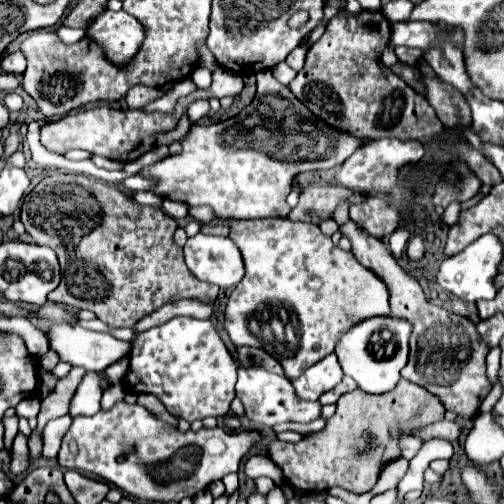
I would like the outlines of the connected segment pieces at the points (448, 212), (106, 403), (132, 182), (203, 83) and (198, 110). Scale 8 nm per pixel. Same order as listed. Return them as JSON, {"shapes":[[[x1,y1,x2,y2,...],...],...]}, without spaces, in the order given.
{"shapes":[[[454,202,454,204,450,204,446,210,444,210,444,214,440,216,440,224,444,224,444,226,452,226,452,224,456,224,456,220,458,220,458,212,460,212,460,204,458,202]],[[122,384,120,386,110,386,102,396,102,408,108,410,108,408,114,406,114,402,118,402,122,398,124,398,124,386]],[[136,175,126,179,122,186,128,190,141,190,150,191,156,186,157,180,143,177,142,175]],[[197,67,191,74,191,79,198,88,207,89,212,82,212,72,203,67]],[[198,100,198,102,194,102,194,104,190,106,190,110,188,110,190,128,192,128,194,124,198,124,202,118,206,118,208,112,210,112,210,104,208,104,206,100]]]}

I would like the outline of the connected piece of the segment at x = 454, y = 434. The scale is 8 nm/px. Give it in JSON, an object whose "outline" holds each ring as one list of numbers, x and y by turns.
{"outline":[[440,420,440,422,432,424,430,428,426,426,422,432,416,432,414,436,422,438,422,440,432,440,432,438,456,440,462,432,464,432,464,426,462,426,462,424,458,424,458,422,448,422,448,420]]}

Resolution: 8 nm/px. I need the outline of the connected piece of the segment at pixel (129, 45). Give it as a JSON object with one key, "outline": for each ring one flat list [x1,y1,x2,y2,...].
{"outline":[[104,10,88,26,88,36,92,36,92,40,104,48,108,60,118,66,128,64,144,40,142,26,124,10]]}

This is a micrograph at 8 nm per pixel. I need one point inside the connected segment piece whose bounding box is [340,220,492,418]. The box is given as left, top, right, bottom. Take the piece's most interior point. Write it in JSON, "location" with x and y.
{"location":[447,356]}

